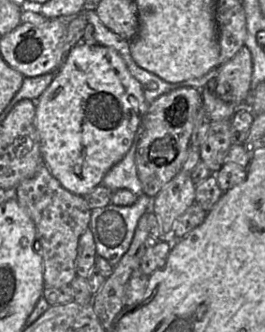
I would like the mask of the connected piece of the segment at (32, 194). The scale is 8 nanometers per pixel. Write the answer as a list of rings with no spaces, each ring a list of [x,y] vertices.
[[[43,163],[34,177],[22,181],[16,188],[16,199],[35,224],[43,258],[44,287],[59,288],[70,285],[76,274],[76,258],[79,238],[89,228],[91,209],[84,196],[65,188]]]

